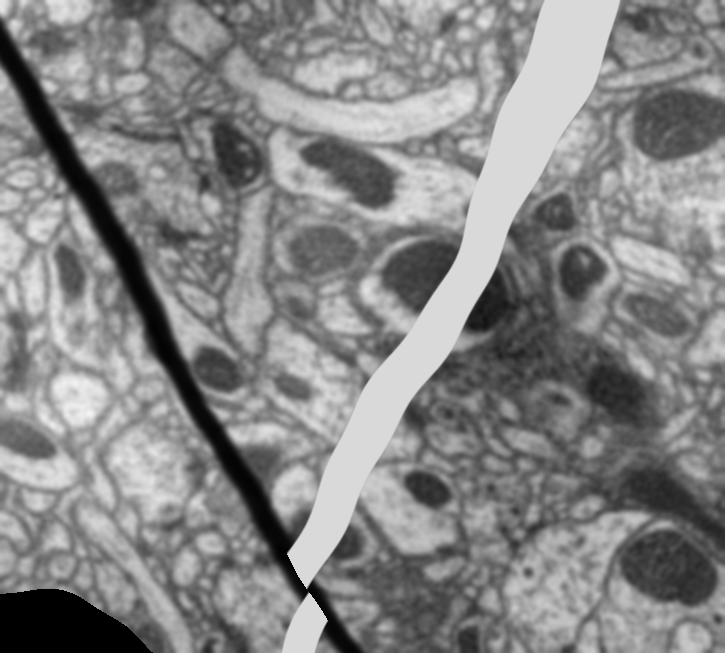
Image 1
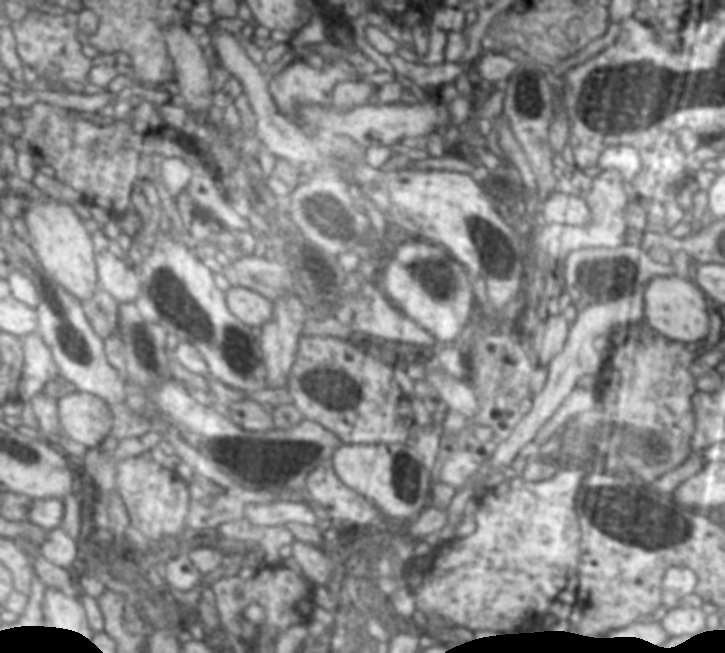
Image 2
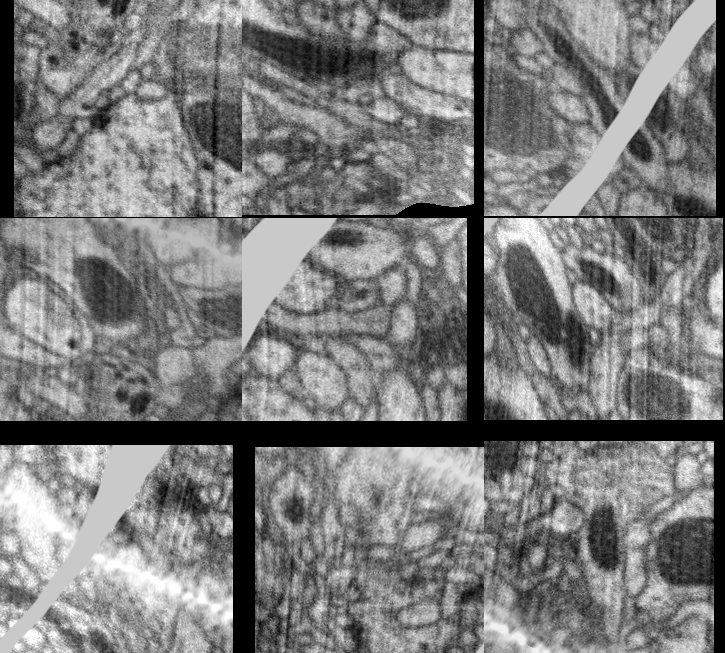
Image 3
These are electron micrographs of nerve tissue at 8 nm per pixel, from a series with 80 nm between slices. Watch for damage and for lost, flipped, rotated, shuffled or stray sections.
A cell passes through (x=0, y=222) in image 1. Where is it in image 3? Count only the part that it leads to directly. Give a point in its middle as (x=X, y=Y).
(x=572, y=107)

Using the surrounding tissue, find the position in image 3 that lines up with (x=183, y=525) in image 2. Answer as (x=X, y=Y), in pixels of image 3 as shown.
(x=247, y=130)

